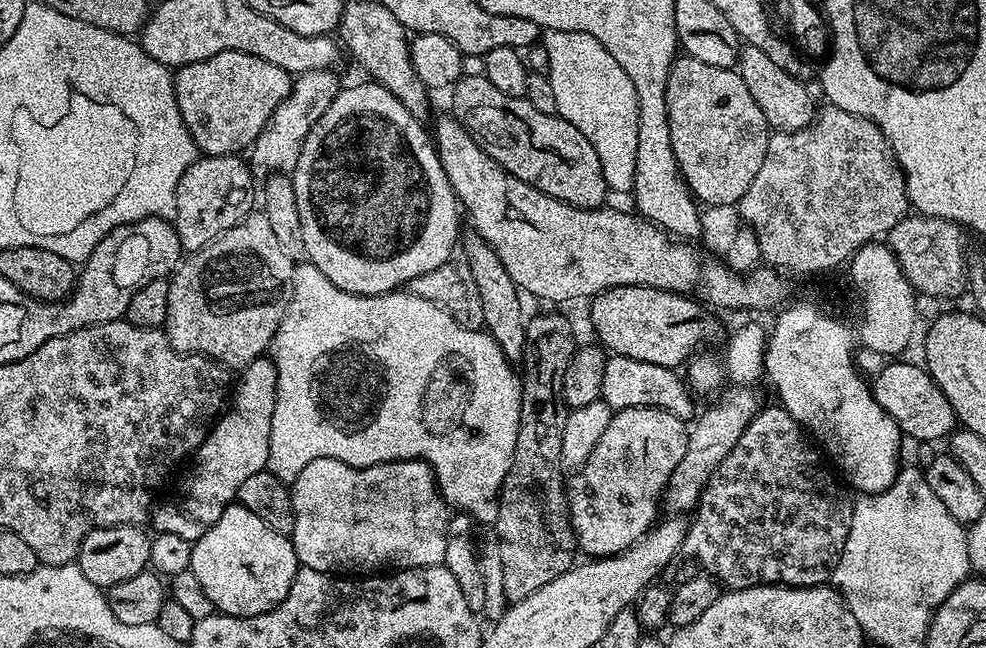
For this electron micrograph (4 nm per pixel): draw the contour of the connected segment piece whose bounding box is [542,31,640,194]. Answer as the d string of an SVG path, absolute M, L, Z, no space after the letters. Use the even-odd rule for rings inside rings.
M545 31L542 43L550 57L547 77L558 102L556 115L586 134L590 146L598 153L598 162L602 162L602 174L609 189L613 193L631 193L640 125L640 103L634 82L630 82L626 70L614 62L610 50L590 34Z

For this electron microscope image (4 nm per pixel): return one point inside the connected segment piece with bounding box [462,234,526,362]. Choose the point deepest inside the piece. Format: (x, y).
(504, 320)

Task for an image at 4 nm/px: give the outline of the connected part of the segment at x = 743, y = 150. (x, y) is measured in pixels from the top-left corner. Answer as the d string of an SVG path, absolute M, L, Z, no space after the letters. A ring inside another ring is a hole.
M687 54L677 55L666 82L666 110L674 158L693 196L704 206L739 205L746 190L750 190L750 182L754 182L758 175L762 158L766 158L770 135L766 114L758 110L758 102L754 102L739 71L736 68L709 66L707 62L698 62L698 58Z

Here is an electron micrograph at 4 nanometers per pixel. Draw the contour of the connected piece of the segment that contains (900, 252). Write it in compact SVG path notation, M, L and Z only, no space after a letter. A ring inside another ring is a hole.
M909 214L886 233L886 243L896 256L900 271L908 279L909 285L913 289L916 287L915 291L921 297L937 296L940 300L952 300L955 296L965 295L969 281L963 234L961 225L953 220Z

